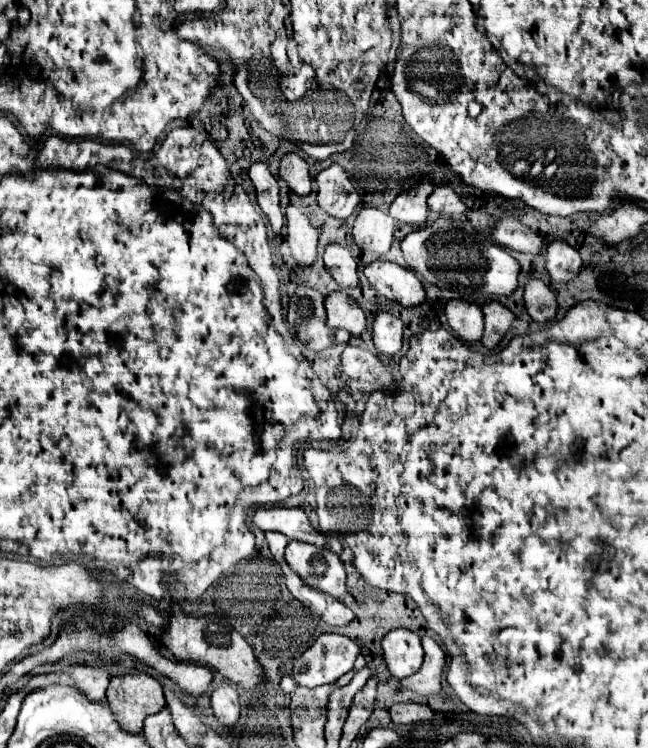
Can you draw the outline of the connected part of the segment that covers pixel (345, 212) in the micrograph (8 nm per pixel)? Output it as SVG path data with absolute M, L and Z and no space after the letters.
M332 164L316 176L318 206L334 218L348 218L360 204L360 194L340 164Z

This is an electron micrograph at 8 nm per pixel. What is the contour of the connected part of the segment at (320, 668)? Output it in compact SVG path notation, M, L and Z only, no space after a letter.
M322 634L302 656L294 660L292 676L306 688L334 684L342 674L352 670L358 654L358 644L348 636Z

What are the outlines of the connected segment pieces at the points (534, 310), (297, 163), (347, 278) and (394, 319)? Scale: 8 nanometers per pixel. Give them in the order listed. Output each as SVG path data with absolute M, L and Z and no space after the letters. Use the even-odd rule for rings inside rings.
M532 278L526 288L524 288L524 304L528 314L532 316L532 320L536 322L548 322L556 316L558 304L556 298L552 294L552 290L548 288L548 284L544 284L538 278Z
M294 152L286 154L280 162L278 174L298 196L308 196L312 192L312 178L308 174L308 164L302 156Z
M332 242L324 250L324 266L330 272L330 276L340 284L340 286L356 286L358 276L356 276L356 260L352 258L350 250Z
M378 312L374 318L374 346L382 354L396 354L402 346L402 320L390 312Z

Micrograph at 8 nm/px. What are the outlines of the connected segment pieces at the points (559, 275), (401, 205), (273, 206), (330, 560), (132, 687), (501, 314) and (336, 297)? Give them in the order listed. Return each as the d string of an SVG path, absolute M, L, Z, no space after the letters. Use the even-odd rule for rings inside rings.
M554 240L546 246L546 270L554 282L570 282L580 266L580 254L570 244Z
M430 178L420 180L416 186L400 192L392 206L390 206L390 216L396 218L398 222L410 222L410 224L424 224L428 216L428 206L426 198L434 190L434 184Z
M254 162L248 170L248 176L256 188L258 206L268 216L274 234L280 234L280 228L284 224L284 214L280 210L280 196L278 196L280 186L278 186L274 174L270 172L270 168L264 162Z
M290 542L286 546L286 562L308 586L334 598L346 594L346 572L334 552L306 542Z
M146 670L110 678L106 700L128 732L140 732L144 718L166 706L160 682Z
M496 300L486 302L482 306L482 312L484 312L484 318L486 318L486 324L484 324L484 336L482 336L480 342L486 348L494 348L504 338L504 334L510 330L512 320L516 316L504 304L500 304Z
M332 292L326 296L326 324L330 328L344 328L352 336L360 336L366 328L366 314L348 294Z

